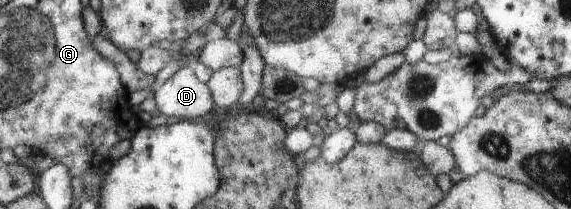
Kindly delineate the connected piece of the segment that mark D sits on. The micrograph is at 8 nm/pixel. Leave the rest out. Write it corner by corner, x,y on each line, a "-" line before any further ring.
183,66
174,78
157,87
154,96
159,112
176,116
180,120
200,120
212,110
212,96
207,83
203,83
190,66

